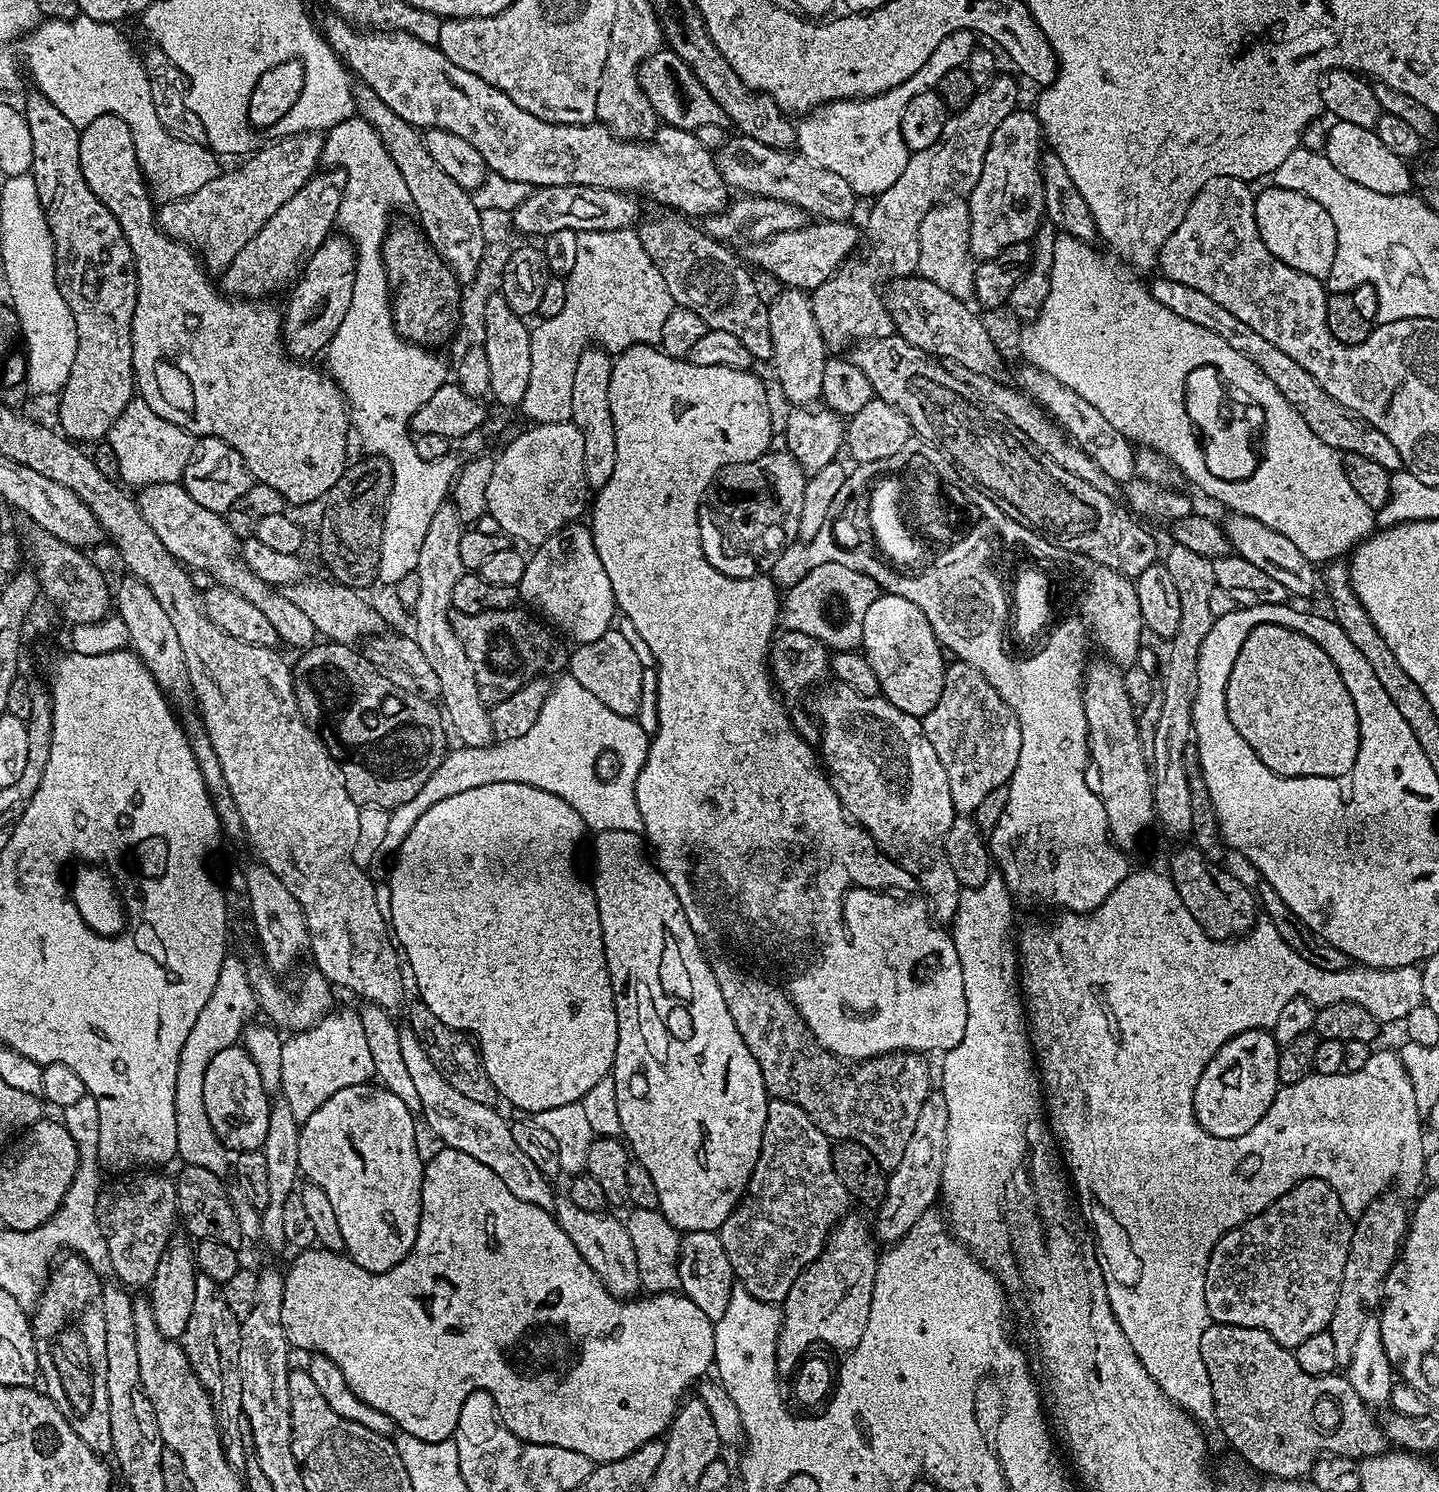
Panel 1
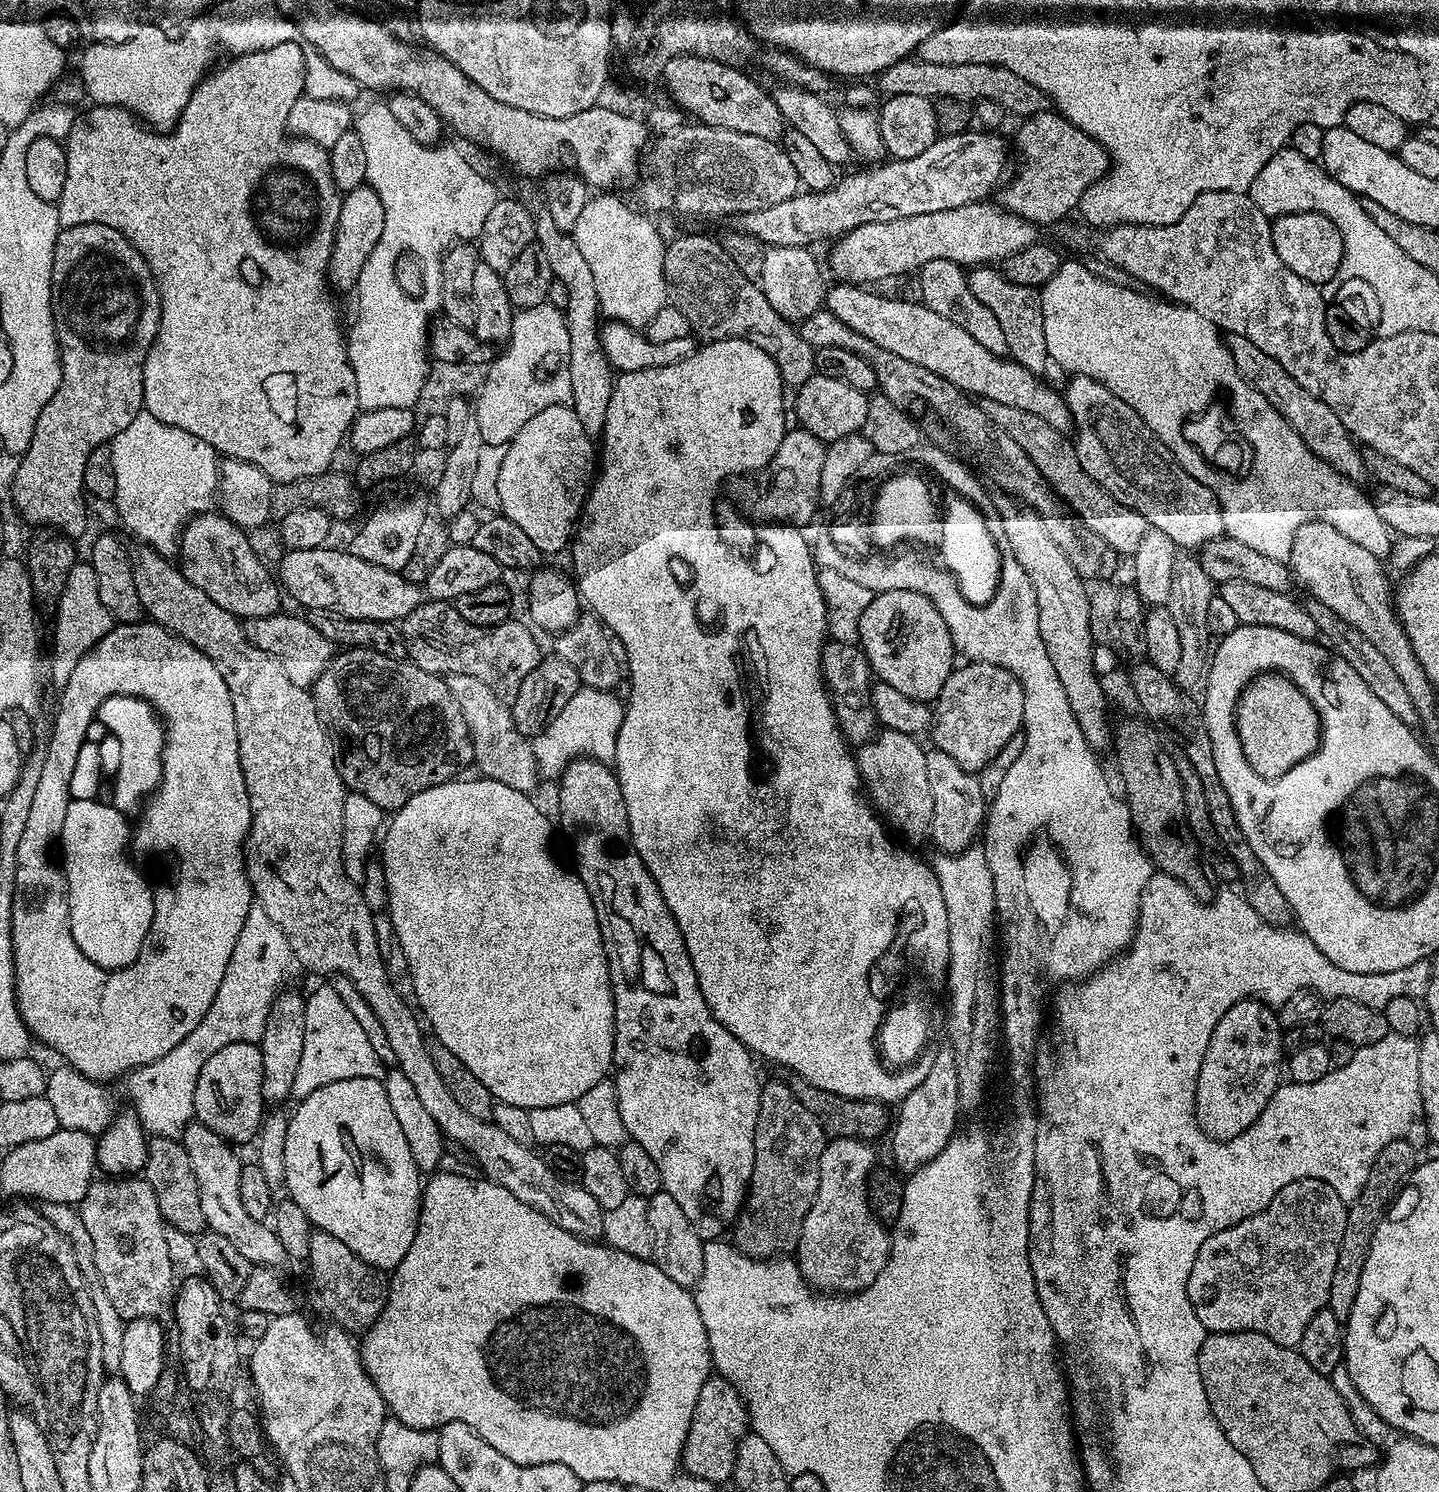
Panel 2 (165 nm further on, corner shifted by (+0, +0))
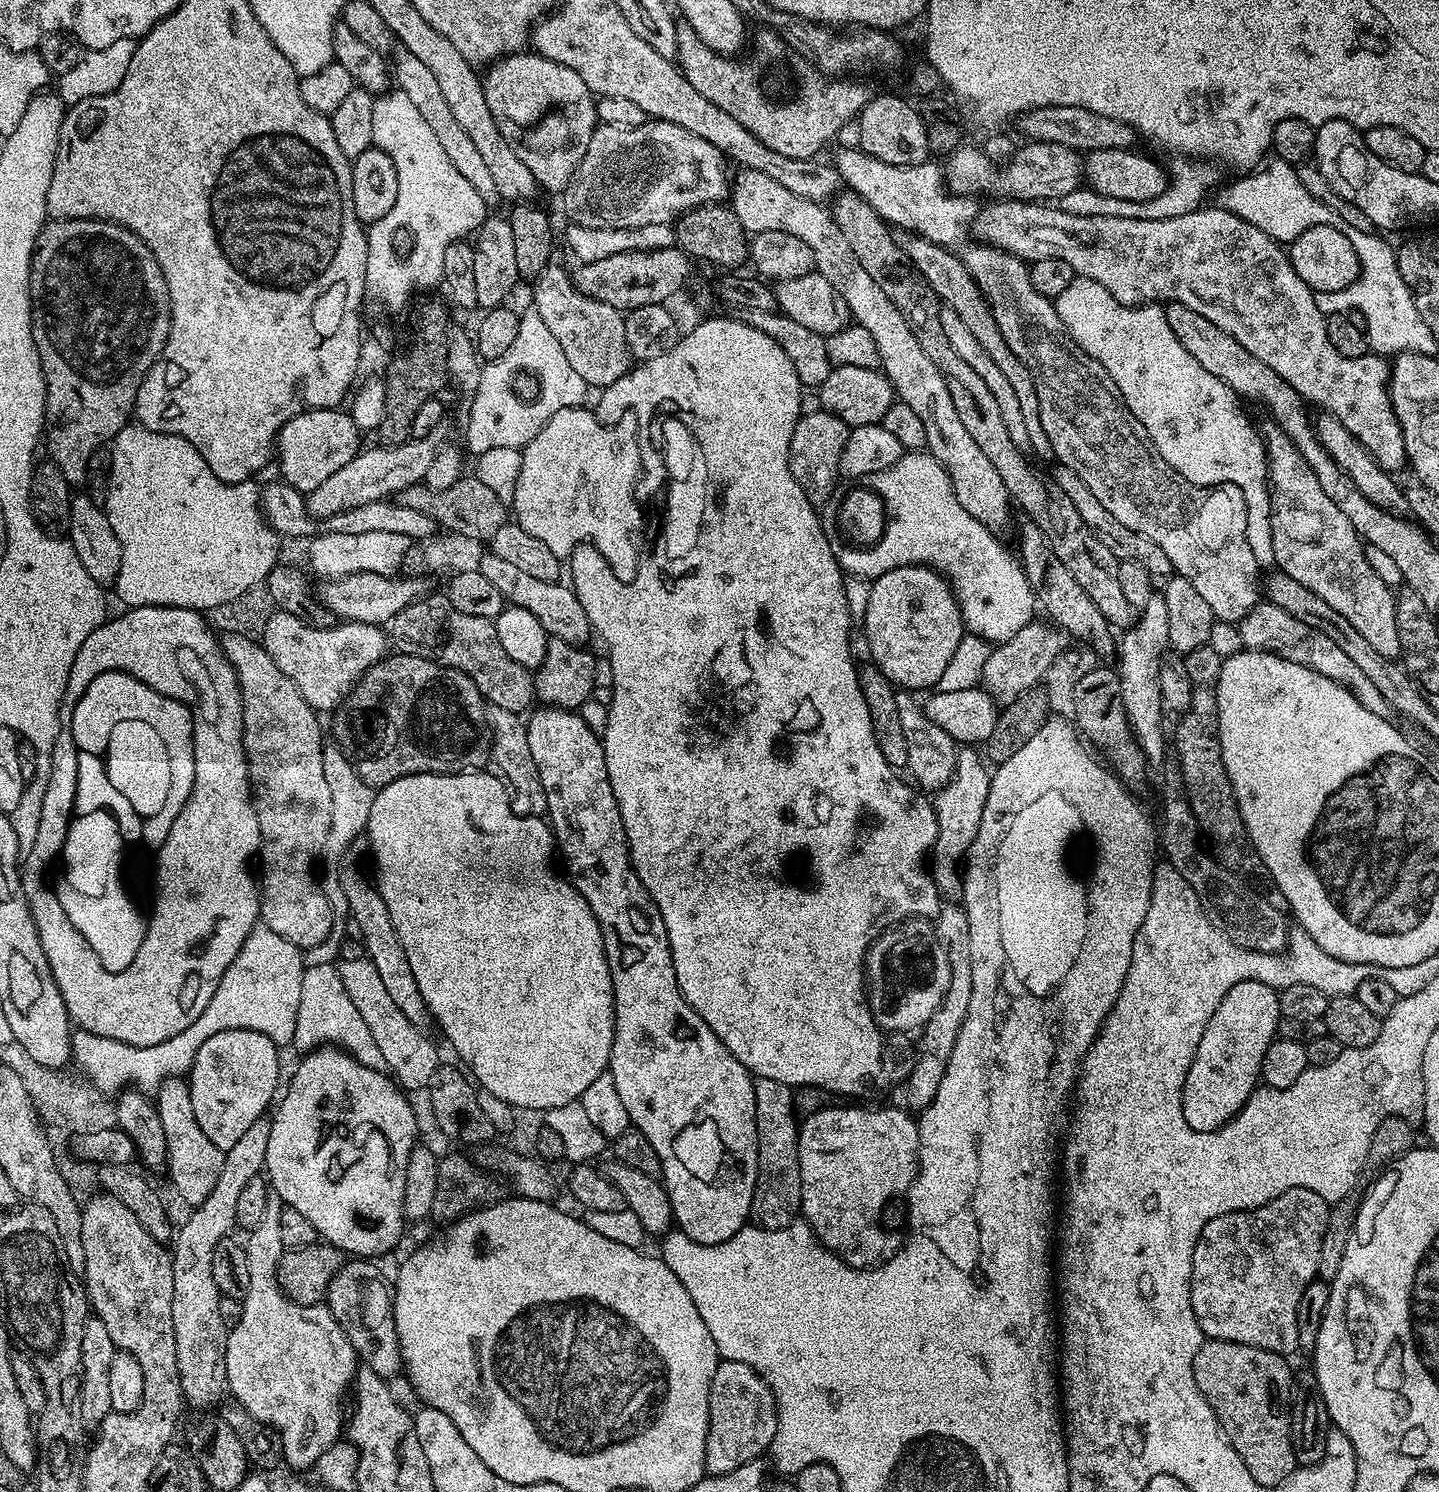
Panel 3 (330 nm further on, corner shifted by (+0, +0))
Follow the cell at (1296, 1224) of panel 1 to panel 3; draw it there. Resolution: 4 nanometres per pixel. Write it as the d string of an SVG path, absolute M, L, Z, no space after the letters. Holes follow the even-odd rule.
M1295 1188L1286 1190L1266 1206L1222 1214L1206 1222L1194 1246L1190 1306L1207 1339L1249 1344L1281 1354L1300 1348L1298 1302L1302 1302L1302 1290L1306 1290L1306 1286L1318 1276L1318 1258L1322 1254L1329 1207L1324 1199L1314 1194L1314 1190Z

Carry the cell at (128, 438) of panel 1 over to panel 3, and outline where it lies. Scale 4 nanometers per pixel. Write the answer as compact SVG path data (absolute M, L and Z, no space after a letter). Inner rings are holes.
M129 422L110 441L111 448L108 497L102 500L102 507L122 546L122 566L114 581L117 598L128 608L170 606L193 608L205 614L222 603L233 604L239 599L236 595L236 508L244 508L244 500L252 500L252 482L222 482L186 438L155 432L138 422Z

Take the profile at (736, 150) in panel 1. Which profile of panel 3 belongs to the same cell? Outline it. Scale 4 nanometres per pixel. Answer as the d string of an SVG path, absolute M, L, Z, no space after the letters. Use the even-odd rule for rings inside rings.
M645 119L644 123L638 126L622 126L621 124L601 124L597 123L592 130L590 146L586 146L586 154L582 154L582 162L576 168L576 174L572 177L562 193L564 199L564 212L569 217L571 223L590 226L591 228L641 228L642 226L658 226L659 224L672 224L677 218L689 212L691 208L697 208L703 204L719 204L727 201L730 196L730 172L728 176L729 165L726 163L726 157L718 150L718 146L710 146L706 138L698 138L698 134L690 134L682 126L674 122L665 120Z

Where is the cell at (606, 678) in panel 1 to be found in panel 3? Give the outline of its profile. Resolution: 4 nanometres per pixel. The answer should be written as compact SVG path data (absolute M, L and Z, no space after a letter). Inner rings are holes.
M491 550L485 551L479 571L486 574L486 579L498 589L498 594L513 608L525 608L542 622L549 637L570 642L577 646L587 645L588 639L593 639L594 633L590 618L586 618L586 610L582 610L582 602L578 602L575 592L564 582L549 582L542 578L530 578L521 569L515 568L511 562L498 558Z

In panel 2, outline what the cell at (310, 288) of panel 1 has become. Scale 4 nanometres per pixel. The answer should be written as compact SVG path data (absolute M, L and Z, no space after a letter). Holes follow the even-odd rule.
M367 183L359 184L354 190L343 193L338 210L338 226L328 263L328 282L337 293L351 293L355 289L362 274L362 266L366 266L366 258L374 254L374 246L378 238L382 238L382 226L385 224L386 210L382 210L382 200Z

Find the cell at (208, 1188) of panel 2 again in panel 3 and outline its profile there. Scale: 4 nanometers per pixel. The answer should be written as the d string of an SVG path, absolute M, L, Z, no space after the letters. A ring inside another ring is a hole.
M169 1076L163 1080L159 1088L154 1093L154 1103L158 1110L158 1118L162 1118L162 1130L166 1130L166 1150L168 1151L168 1162L166 1173L172 1178L172 1184L176 1187L176 1192L188 1203L188 1206L195 1206L208 1199L214 1190L214 1184L218 1182L218 1176L222 1174L224 1165L225 1149L214 1146L210 1138L198 1126L198 1118L194 1118L194 1105L190 1103L190 1090L187 1079L178 1076Z

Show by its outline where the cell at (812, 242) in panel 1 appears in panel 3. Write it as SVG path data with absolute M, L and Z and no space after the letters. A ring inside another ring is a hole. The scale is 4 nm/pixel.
M1000 198L992 203L996 204L990 205L989 208L981 207L977 211L974 221L974 232L980 235L977 237L983 243L988 244L991 248L1006 250L1025 262L1041 260L1042 258L1062 258L1062 262L1069 264L1077 277L1098 282L1098 286L1106 286L1106 290L1110 290L1110 294L1114 294L1114 298L1123 304L1143 306L1157 302L1171 302L1181 304L1182 306L1190 306L1190 310L1198 310L1198 314L1202 314L1202 318L1210 318L1210 322L1214 322L1214 326L1222 326L1222 330L1226 330L1226 334L1230 334L1237 339L1254 358L1258 358L1259 361L1270 366L1271 370L1274 370L1279 377L1284 378L1305 402L1312 406L1317 404L1320 410L1323 410L1327 415L1338 418L1338 422L1342 422L1342 426L1346 426L1346 430L1350 430L1350 434L1354 434L1354 438L1358 438L1358 442L1362 442L1362 446L1366 446L1366 450L1375 458L1378 466L1382 466L1393 474L1399 473L1400 467L1405 467L1406 457L1404 455L1402 426L1392 409L1392 395L1388 393L1388 382L1390 379L1389 361L1380 354L1346 358L1342 354L1338 354L1338 350L1334 350L1334 346L1330 346L1327 319L1324 312L1318 310L1316 305L1317 293L1308 288L1306 282L1302 282L1302 278L1298 278L1294 266L1288 261L1287 251L1277 241L1271 240L1266 234L1262 234L1262 230L1258 230L1258 226L1250 226L1250 222L1238 218L1238 214L1234 214L1226 206L1220 206L1220 208L1201 206L1192 213L1181 214L1174 218L1143 220L1142 218L1128 217L1078 217L1075 214L1064 213L1059 206L1045 206L1043 203L1030 200Z

